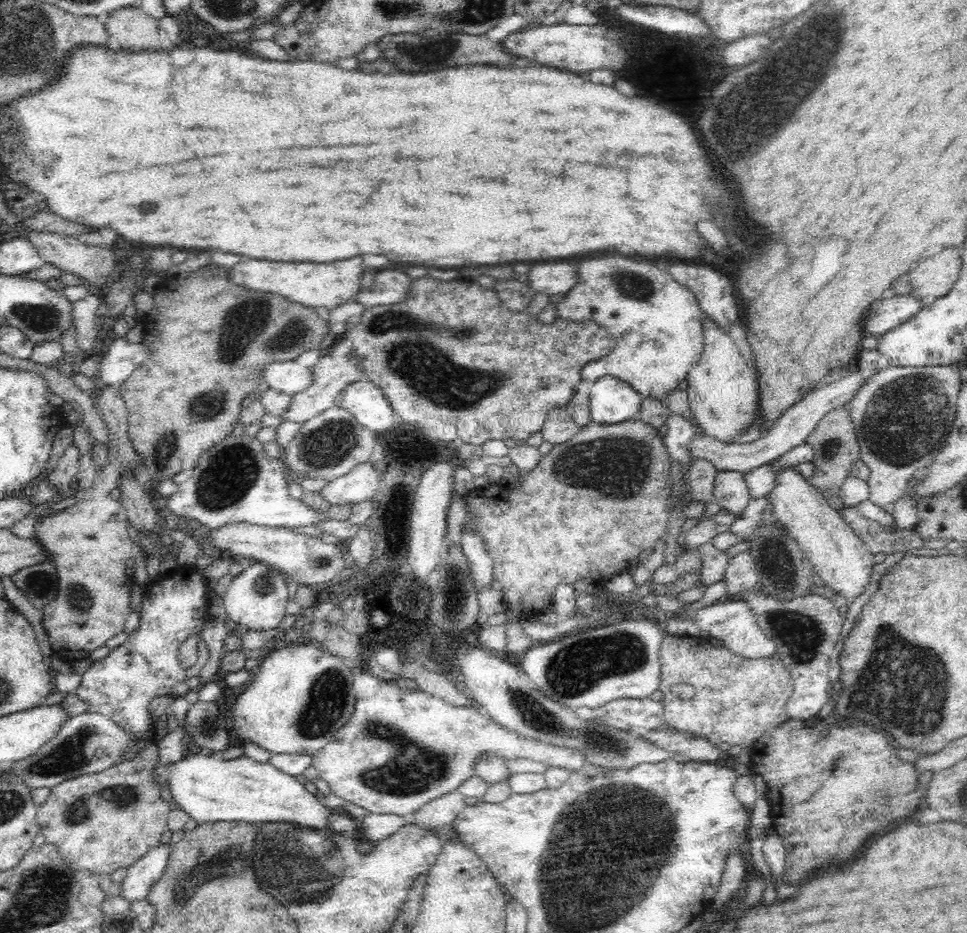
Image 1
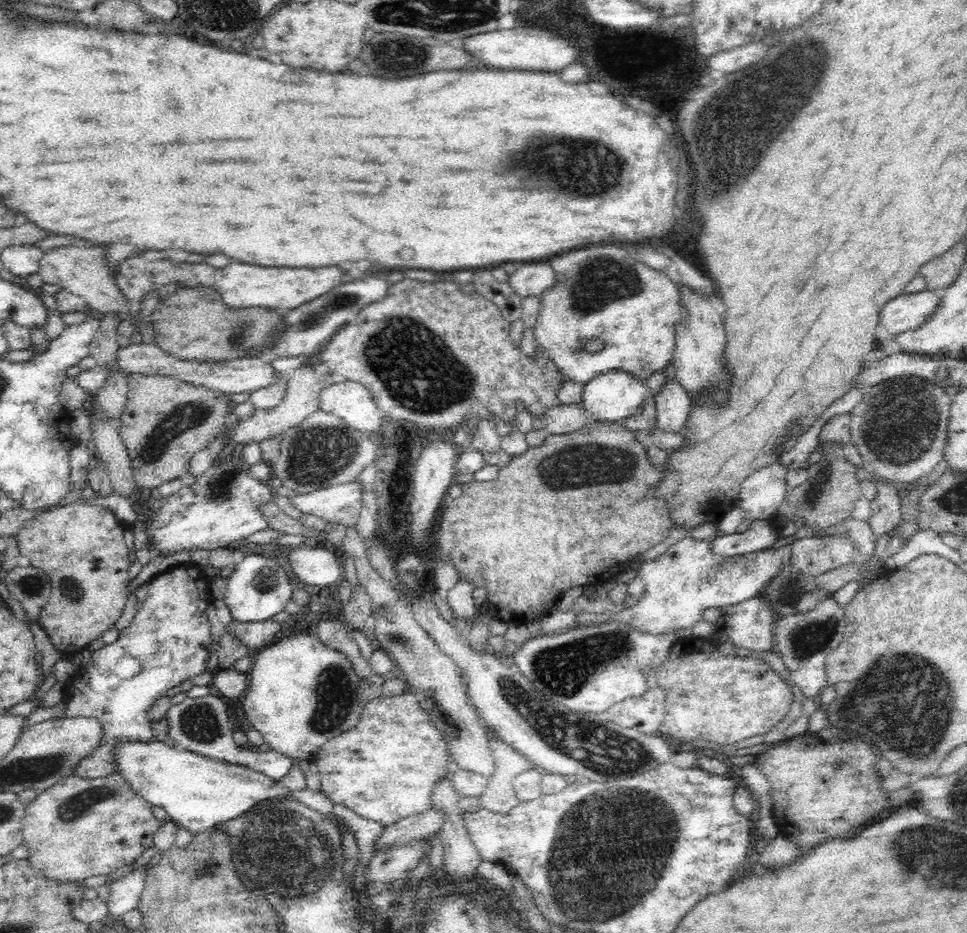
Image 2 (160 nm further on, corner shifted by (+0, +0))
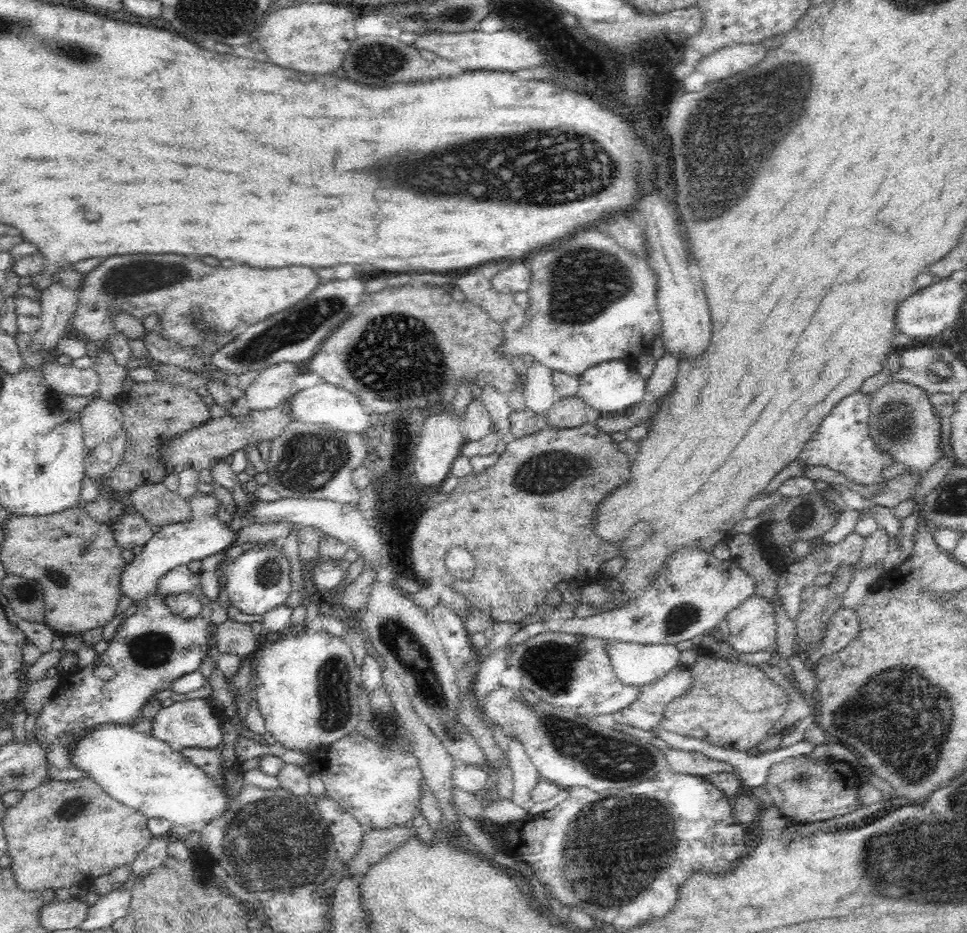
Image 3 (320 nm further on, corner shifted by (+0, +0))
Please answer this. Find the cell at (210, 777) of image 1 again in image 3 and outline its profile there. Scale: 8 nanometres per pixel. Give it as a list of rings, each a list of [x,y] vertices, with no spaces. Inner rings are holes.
[[[105,724],[92,727],[91,731],[88,729],[71,744],[69,761],[97,782],[114,800],[142,811],[148,819],[162,818],[174,825],[182,824],[190,829],[190,833],[199,832],[211,820],[218,818],[227,809],[230,800],[224,794],[226,785],[219,786],[219,782],[212,780],[202,769],[182,756],[181,751],[172,749],[171,745],[152,734],[142,733],[128,725]]]

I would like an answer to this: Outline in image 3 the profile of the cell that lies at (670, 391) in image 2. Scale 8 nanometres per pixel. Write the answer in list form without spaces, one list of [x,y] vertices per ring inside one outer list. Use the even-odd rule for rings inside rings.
[[[670,351],[656,361],[652,374],[647,378],[647,400],[651,404],[659,403],[672,389],[677,377],[679,360]]]

